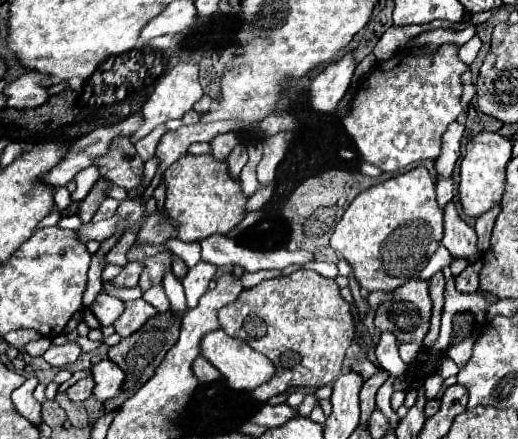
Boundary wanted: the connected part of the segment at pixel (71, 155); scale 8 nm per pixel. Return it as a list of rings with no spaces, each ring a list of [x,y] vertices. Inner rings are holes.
[[[133,114],[129,116],[125,122],[111,126],[111,128],[97,128],[93,132],[89,132],[87,136],[75,140],[67,154],[63,156],[63,160],[53,166],[43,178],[43,184],[51,184],[53,188],[59,186],[67,186],[67,182],[71,182],[75,178],[75,174],[87,166],[93,164],[93,158],[103,156],[111,144],[111,140],[119,134],[135,134],[139,130],[139,126],[143,124],[143,116],[141,114]]]

